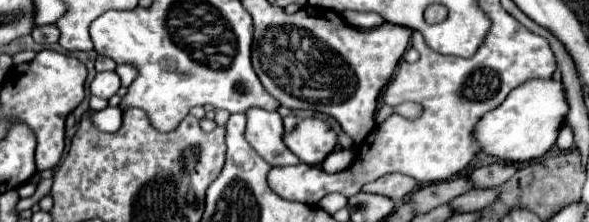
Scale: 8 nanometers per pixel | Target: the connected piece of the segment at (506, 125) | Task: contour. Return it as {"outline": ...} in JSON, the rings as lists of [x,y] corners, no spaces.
{"outline":[[[531,79],[521,83],[517,89],[513,89],[497,109],[483,115],[483,121],[479,121],[479,125],[475,127],[475,139],[479,141],[485,153],[495,155],[501,161],[521,163],[521,161],[539,159],[557,141],[567,111],[569,103],[561,81]]]}

